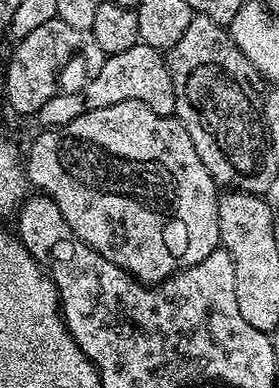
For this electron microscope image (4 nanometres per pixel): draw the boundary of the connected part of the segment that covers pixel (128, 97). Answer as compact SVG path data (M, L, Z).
M137 41L130 49L107 56L102 69L95 71L89 79L92 80L84 87L84 103L78 96L70 96L64 107L65 116L78 115L83 110L102 109L106 105L118 105L118 101L142 101L159 115L172 115L176 110L174 85L170 81L165 56L145 43Z

